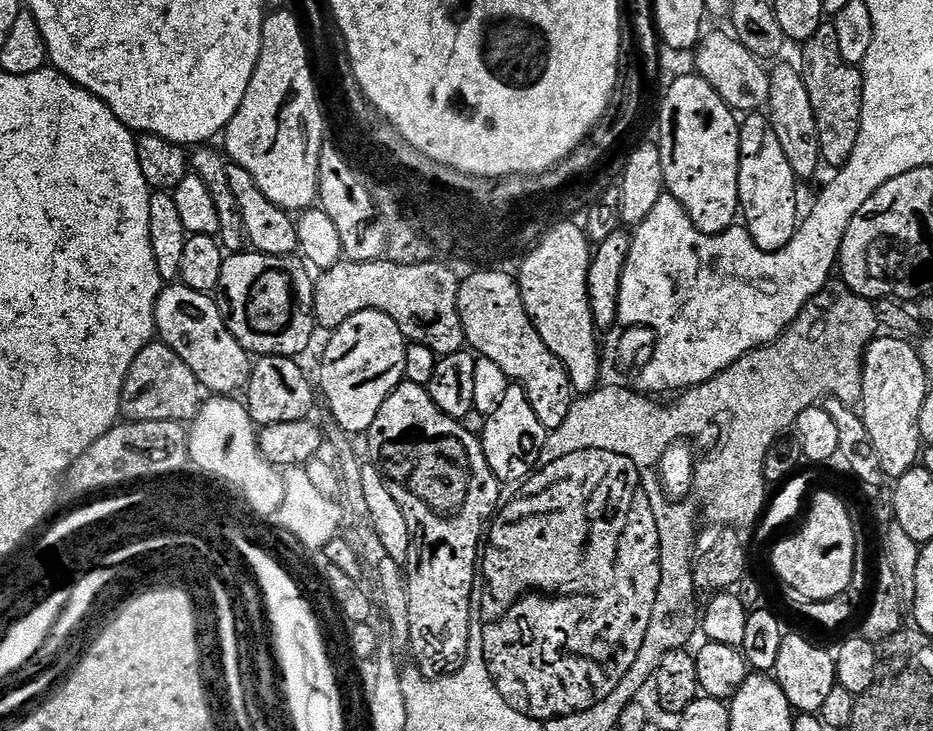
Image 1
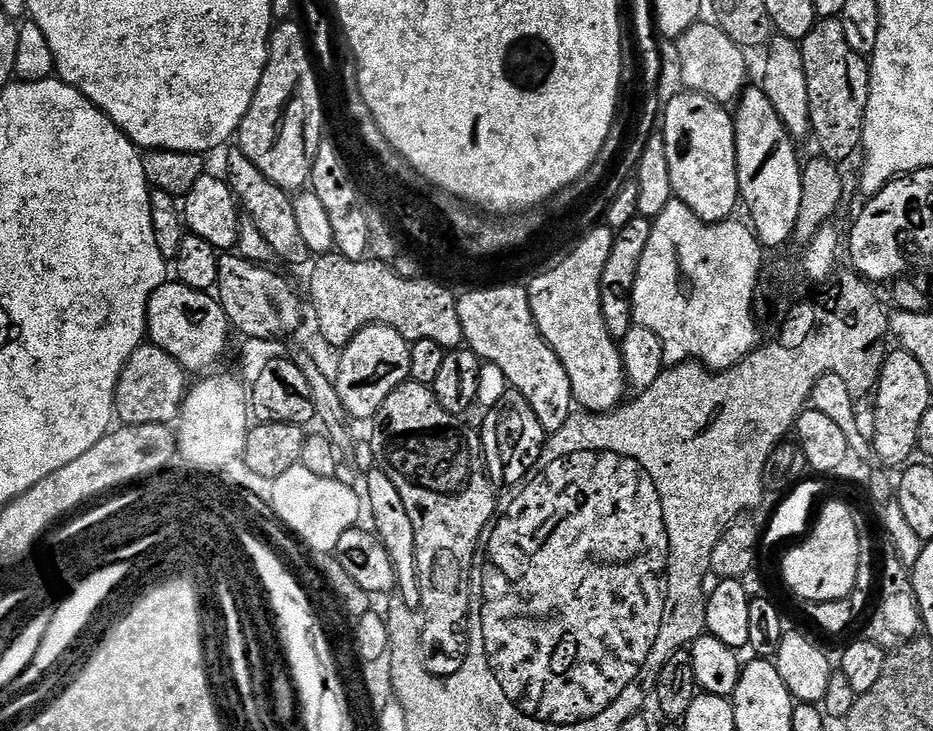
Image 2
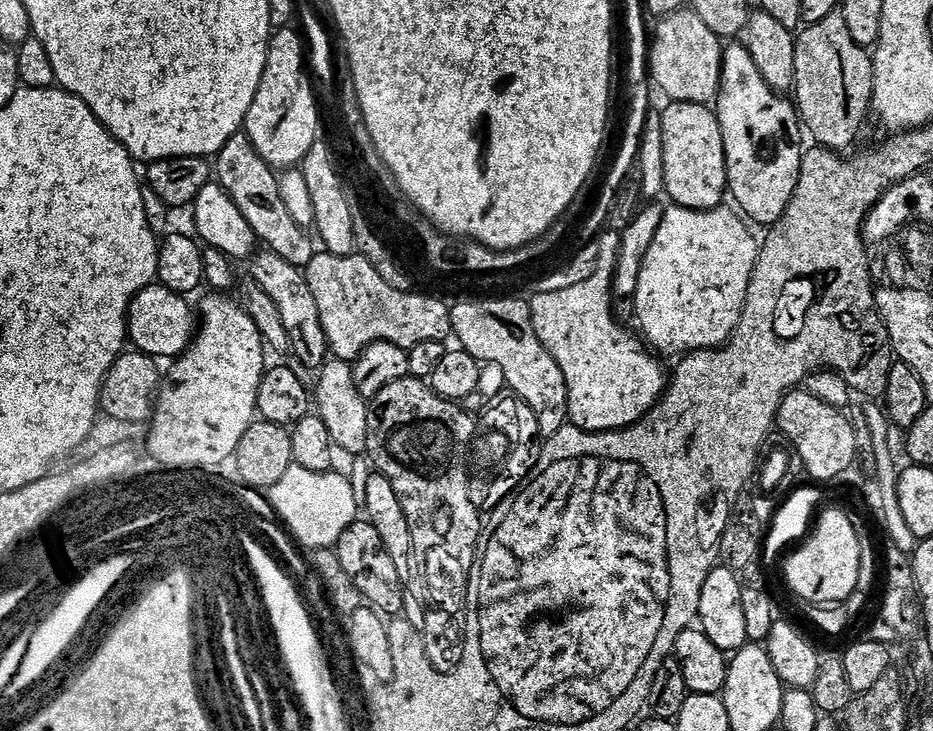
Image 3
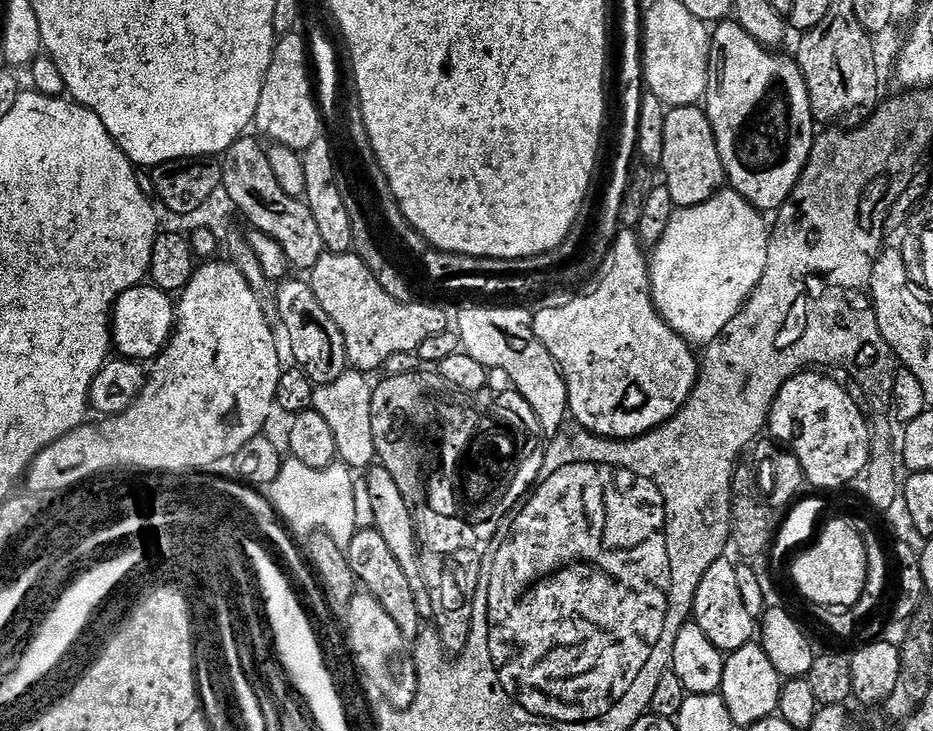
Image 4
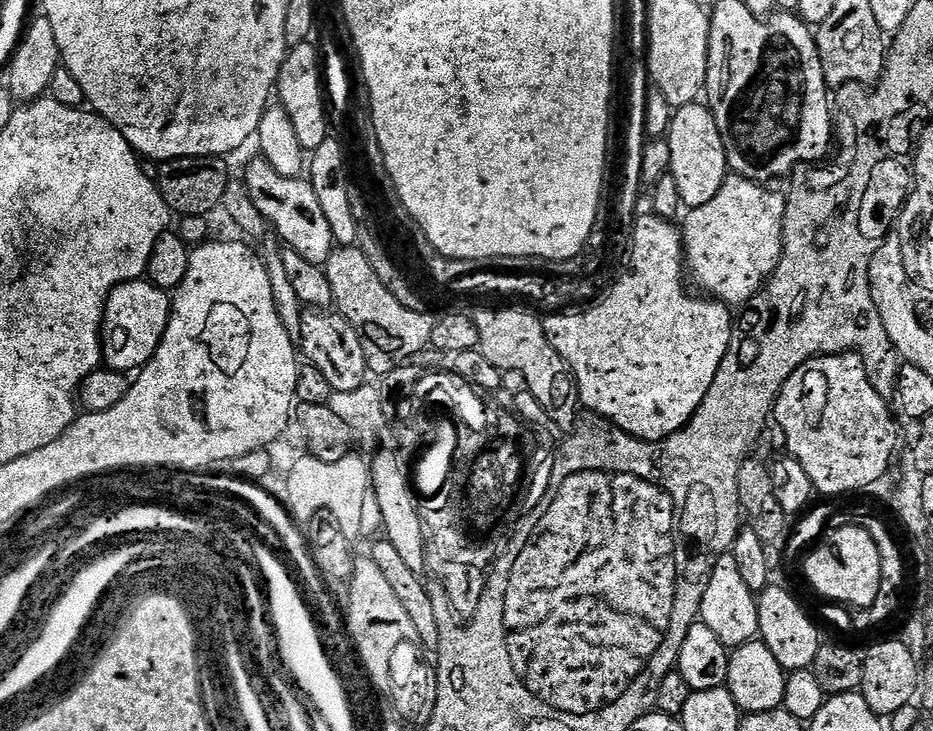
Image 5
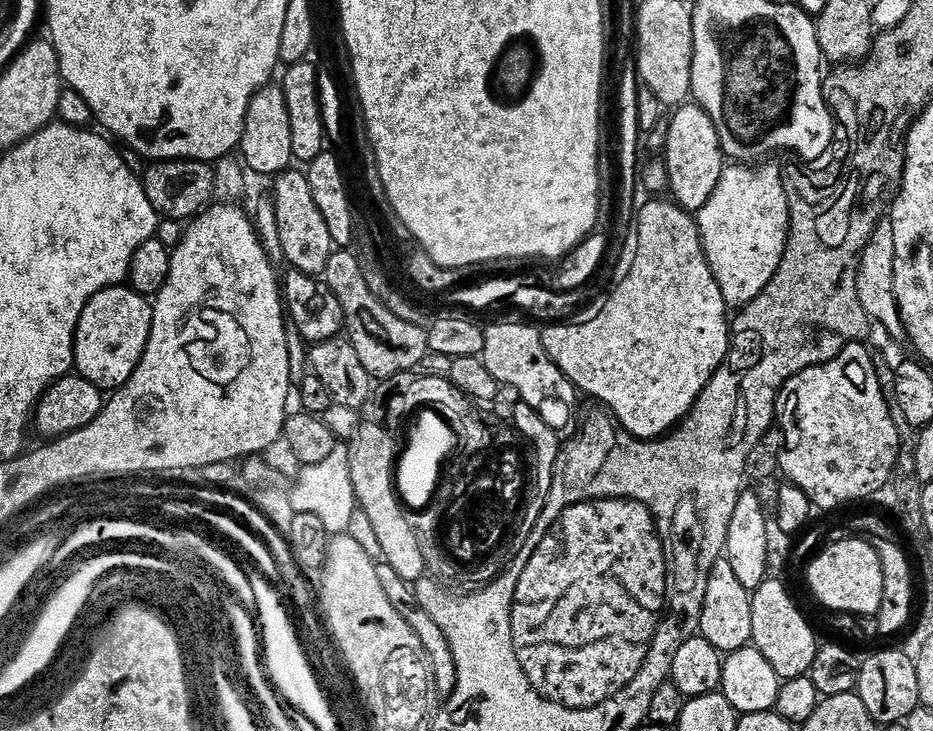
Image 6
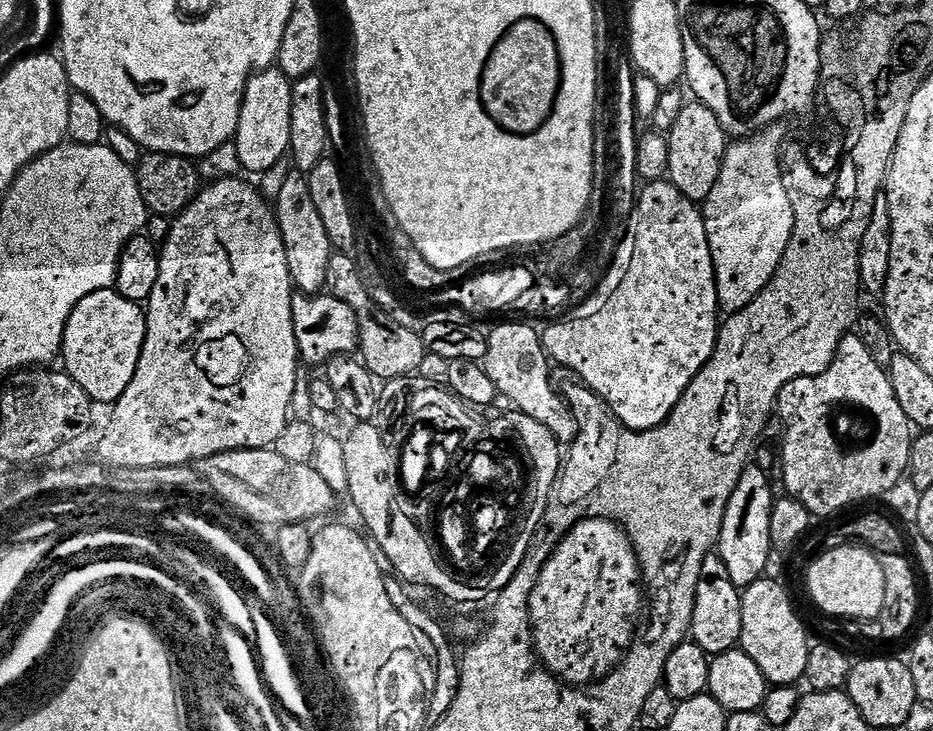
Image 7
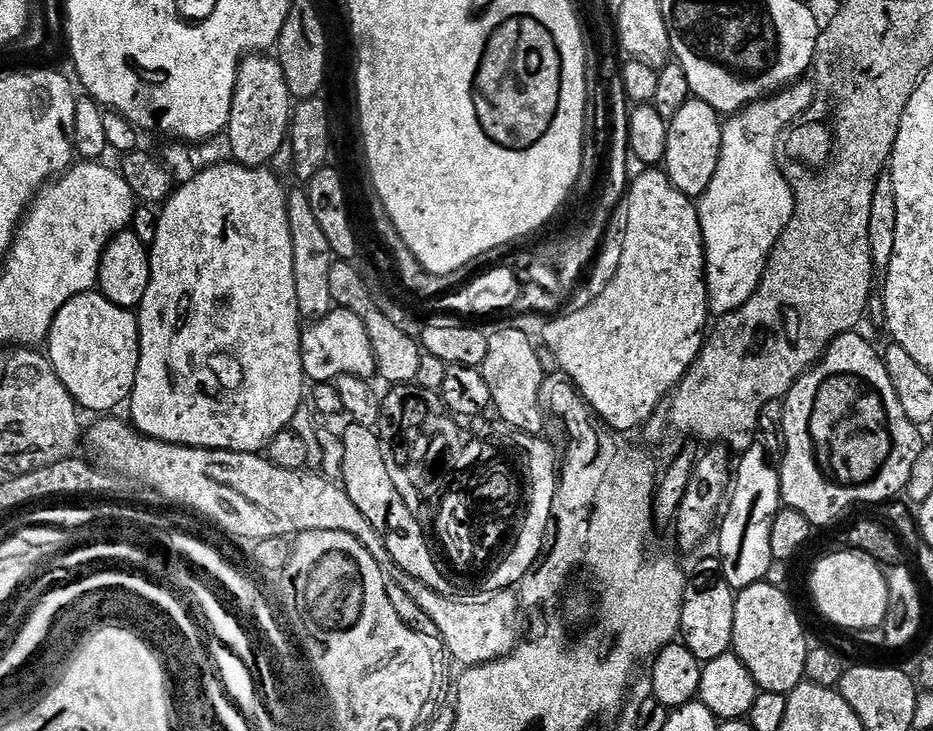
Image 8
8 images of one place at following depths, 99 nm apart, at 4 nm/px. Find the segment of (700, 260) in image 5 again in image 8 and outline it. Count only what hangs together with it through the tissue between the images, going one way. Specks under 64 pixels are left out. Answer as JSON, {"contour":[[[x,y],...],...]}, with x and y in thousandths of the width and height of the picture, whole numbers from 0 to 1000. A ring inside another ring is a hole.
{"contour":[[[859,107],[835,126],[794,148],[779,160],[776,170],[776,200],[770,233],[755,261],[752,269],[752,300],[755,304],[755,342],[759,347],[759,371],[764,379],[776,378],[776,423],[777,428],[787,427],[795,420],[810,401],[810,393],[823,365],[823,356],[842,309],[853,293],[854,264],[849,264],[832,212],[838,208],[838,187],[853,163],[862,157],[877,130],[877,120]]]}

